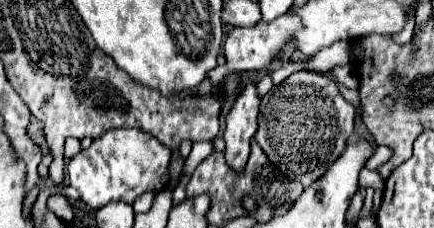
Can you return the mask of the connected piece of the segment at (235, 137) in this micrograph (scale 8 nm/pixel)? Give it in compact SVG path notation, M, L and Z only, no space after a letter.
M246 85L242 93L236 97L230 113L226 115L226 163L234 173L240 173L246 167L250 155L250 141L256 133L256 117L258 117L260 99L256 95L254 85Z

